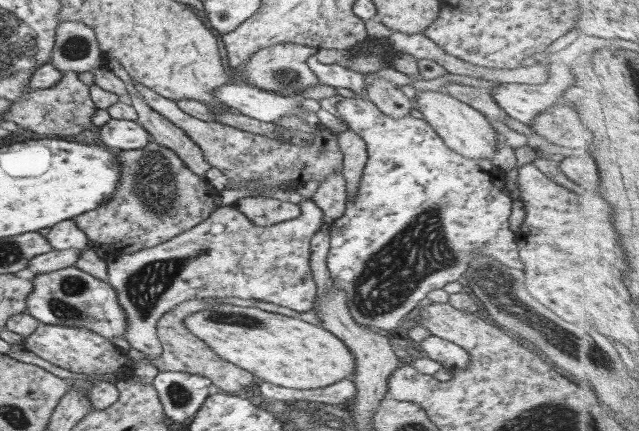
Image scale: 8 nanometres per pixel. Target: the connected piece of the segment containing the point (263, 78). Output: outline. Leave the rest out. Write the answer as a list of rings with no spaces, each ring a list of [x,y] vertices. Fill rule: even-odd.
[[[280,42],[267,48],[260,48],[243,64],[243,84],[275,95],[288,93],[298,98],[301,90],[309,89],[309,86],[315,88],[319,84],[307,65],[307,57],[315,55],[316,51],[316,48],[291,42]]]

